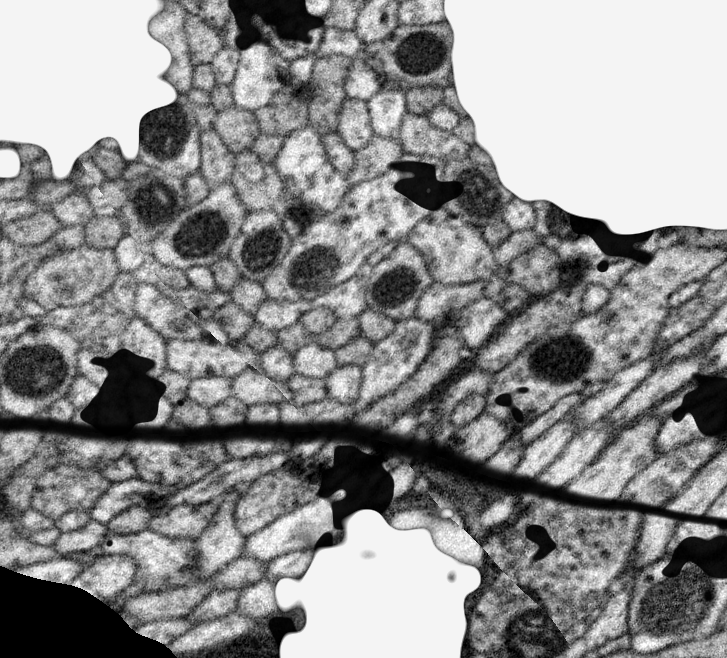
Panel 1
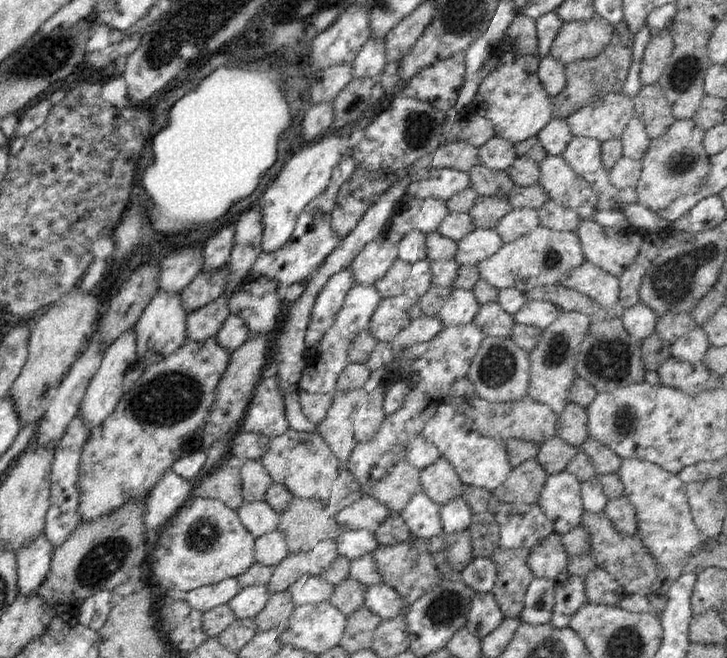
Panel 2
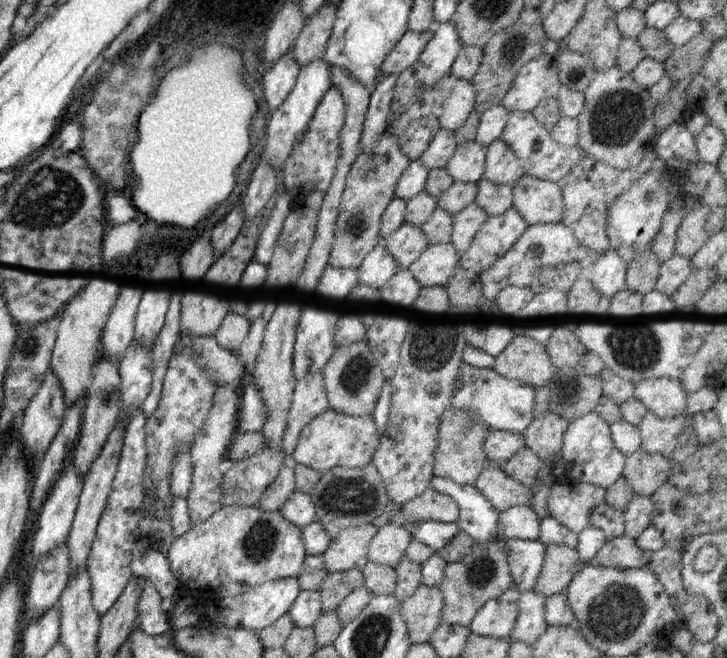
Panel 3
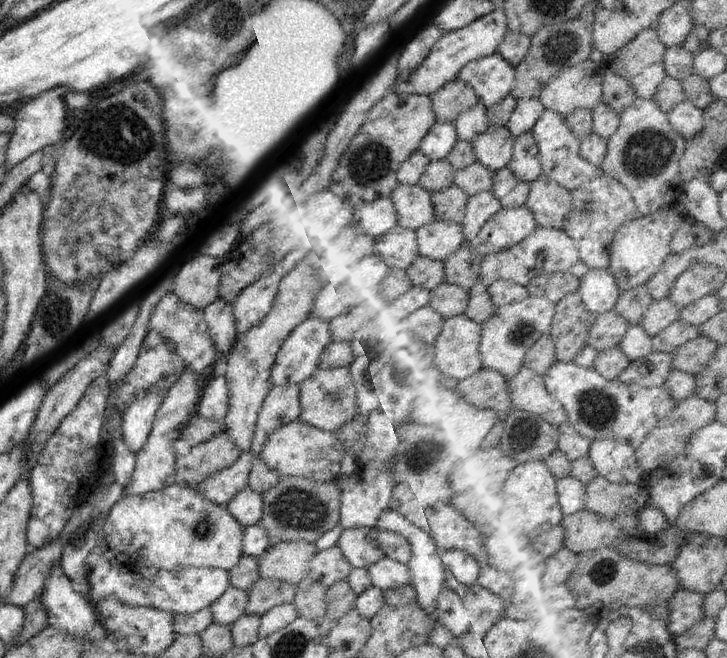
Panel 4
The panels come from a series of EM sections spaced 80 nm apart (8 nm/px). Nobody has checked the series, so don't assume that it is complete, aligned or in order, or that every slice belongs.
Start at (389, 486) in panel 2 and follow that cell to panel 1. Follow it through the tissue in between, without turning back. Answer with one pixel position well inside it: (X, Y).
(377, 156)

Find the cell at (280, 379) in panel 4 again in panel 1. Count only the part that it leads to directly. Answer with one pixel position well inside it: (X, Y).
(392, 359)

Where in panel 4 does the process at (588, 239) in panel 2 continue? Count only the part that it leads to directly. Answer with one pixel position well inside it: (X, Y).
(551, 204)

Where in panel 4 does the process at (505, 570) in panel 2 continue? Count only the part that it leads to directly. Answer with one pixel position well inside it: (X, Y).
(481, 610)

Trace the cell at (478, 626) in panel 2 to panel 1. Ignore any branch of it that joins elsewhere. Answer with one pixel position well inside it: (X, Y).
(377, 18)

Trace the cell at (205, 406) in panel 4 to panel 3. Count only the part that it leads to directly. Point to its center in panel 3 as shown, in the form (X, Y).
(252, 417)

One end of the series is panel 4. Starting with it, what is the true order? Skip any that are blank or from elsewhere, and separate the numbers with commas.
4, 3, 1, 2

